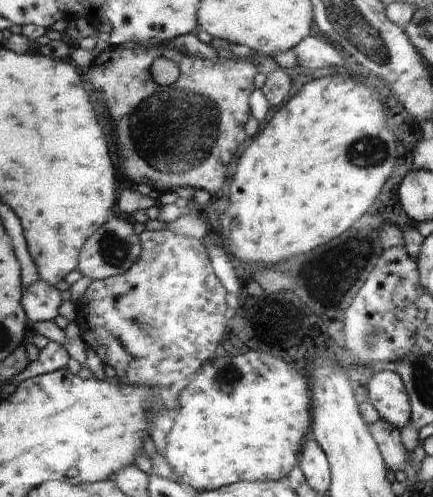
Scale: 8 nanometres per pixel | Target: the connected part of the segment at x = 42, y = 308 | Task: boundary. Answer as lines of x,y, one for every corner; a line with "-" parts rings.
43,279
25,288
24,306
33,325
57,319
61,315
63,303
62,291

